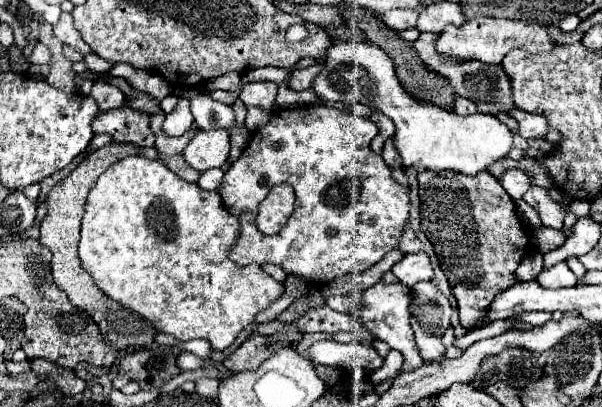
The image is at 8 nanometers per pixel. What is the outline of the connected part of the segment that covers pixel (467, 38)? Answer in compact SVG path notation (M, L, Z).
M476 17L472 21L466 21L460 27L448 25L440 33L434 47L436 47L438 55L450 57L450 59L456 59L456 61L482 61L482 63L498 65L504 59L504 55L514 47L522 47L530 53L546 53L546 51L552 49L552 39L548 37L548 27L544 23Z

